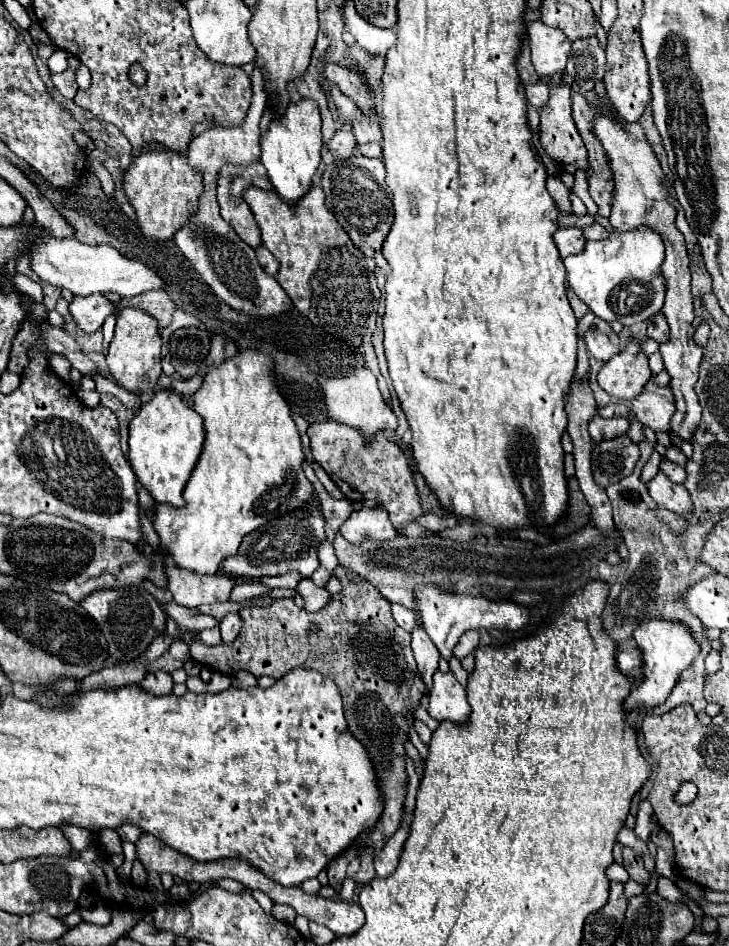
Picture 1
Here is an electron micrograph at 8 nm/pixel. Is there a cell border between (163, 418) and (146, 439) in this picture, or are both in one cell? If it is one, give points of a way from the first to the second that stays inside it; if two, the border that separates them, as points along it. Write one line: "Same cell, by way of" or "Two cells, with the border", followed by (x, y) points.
Same cell, by way of (152, 429)

